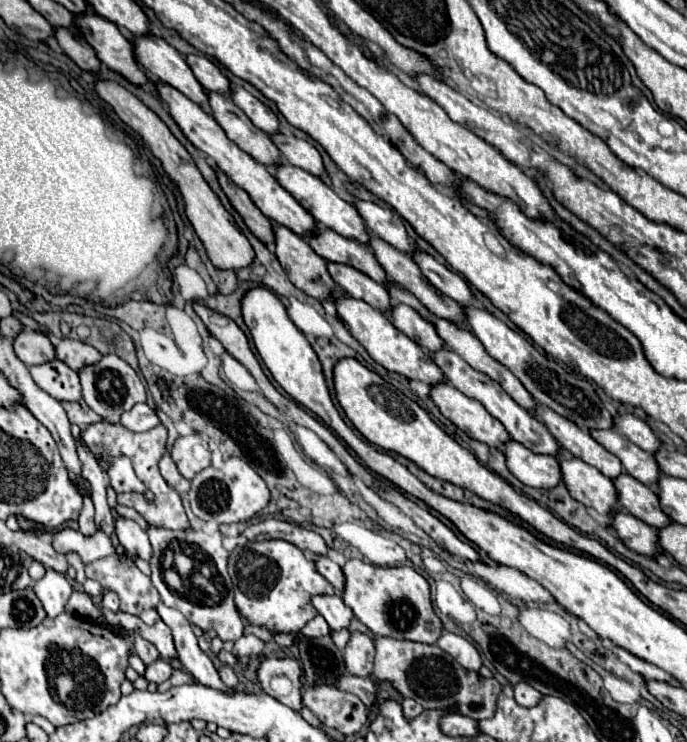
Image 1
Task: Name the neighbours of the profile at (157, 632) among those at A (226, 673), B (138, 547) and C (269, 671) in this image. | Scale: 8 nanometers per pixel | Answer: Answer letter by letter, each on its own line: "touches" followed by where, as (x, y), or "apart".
A: apart
B: apart
C: apart

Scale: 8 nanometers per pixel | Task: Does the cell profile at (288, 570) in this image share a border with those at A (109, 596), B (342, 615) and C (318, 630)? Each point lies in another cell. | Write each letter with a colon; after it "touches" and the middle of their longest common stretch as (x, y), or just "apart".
A: apart
B: touches (314, 595)
C: touches (307, 622)

